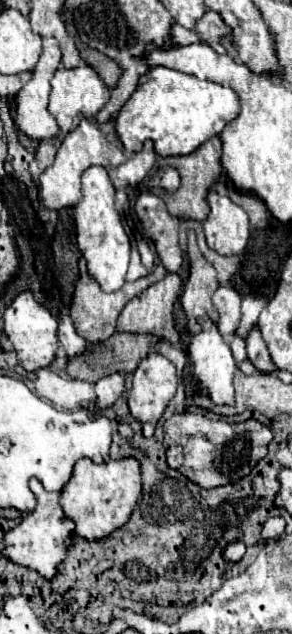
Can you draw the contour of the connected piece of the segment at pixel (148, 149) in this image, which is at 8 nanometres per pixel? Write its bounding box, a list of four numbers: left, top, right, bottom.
[109,141,156,188]

